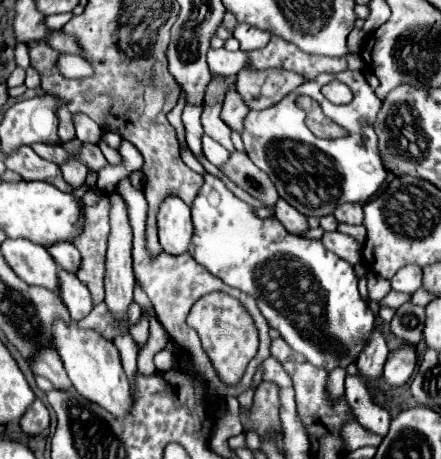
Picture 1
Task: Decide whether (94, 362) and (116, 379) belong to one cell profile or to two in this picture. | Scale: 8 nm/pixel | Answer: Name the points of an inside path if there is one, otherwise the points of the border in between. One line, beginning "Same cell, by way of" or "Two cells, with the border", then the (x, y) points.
Same cell, by way of (98, 381)

